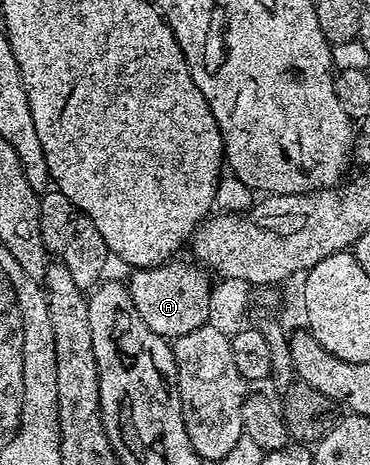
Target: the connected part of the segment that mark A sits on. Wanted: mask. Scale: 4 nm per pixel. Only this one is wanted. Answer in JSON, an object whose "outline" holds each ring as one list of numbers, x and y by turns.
{"outline":[[166,262,158,268,138,268,127,280,131,302,139,310,139,318,155,334,166,338,176,338,210,323,211,276,204,267,196,263,177,264]]}

